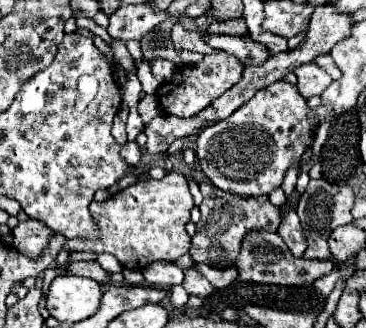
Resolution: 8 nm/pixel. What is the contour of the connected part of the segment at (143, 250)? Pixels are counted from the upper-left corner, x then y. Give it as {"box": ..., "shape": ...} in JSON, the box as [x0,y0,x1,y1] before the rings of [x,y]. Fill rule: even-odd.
{"box":[66,173,194,271],"shape":[[[166,173],[160,181],[148,179],[134,183],[120,193],[108,197],[102,203],[90,203],[90,215],[98,225],[96,239],[68,239],[66,251],[92,251],[110,253],[122,267],[142,271],[154,261],[174,263],[180,255],[188,253],[190,237],[186,235],[184,223],[190,221],[194,207],[188,181],[180,173]]]}

